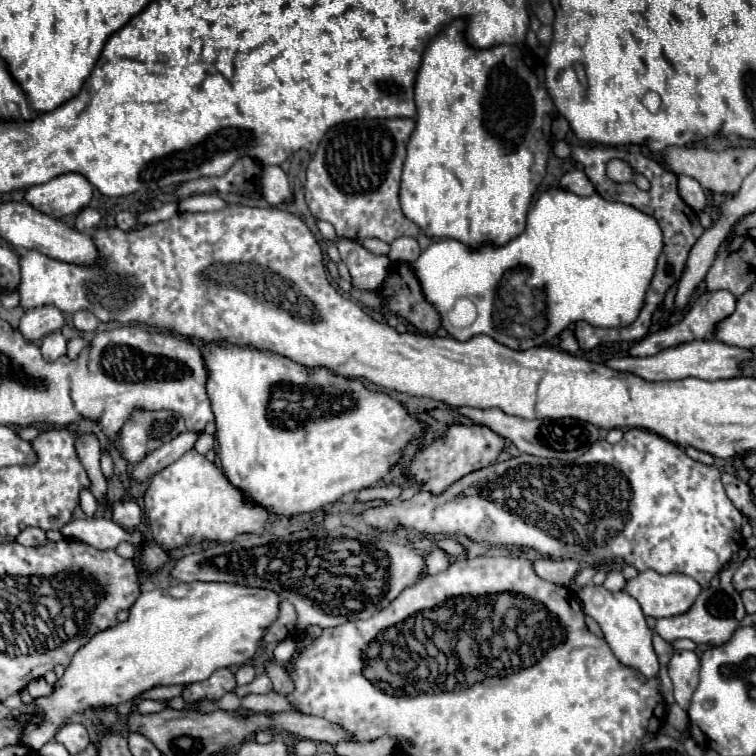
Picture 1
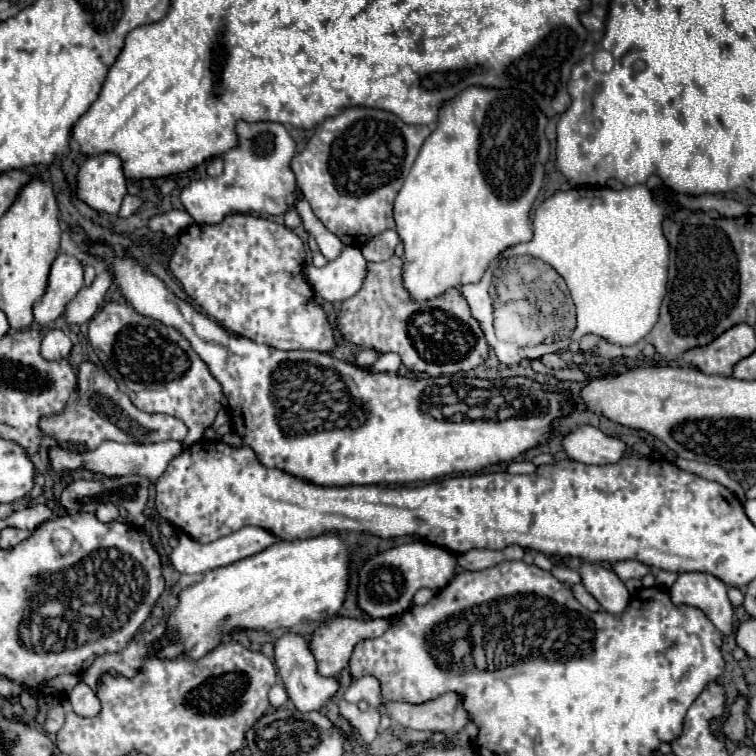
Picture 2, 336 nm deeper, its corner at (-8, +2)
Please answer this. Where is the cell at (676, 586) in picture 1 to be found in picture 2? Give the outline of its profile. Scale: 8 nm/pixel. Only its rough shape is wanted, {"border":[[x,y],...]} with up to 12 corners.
{"border":[[682,573],[670,587],[676,605],[700,607],[732,635],[728,587],[710,573]]}

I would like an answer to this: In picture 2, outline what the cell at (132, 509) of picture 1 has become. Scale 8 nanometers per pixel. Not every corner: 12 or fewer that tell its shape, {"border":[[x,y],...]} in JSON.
{"border":[[100,503],[96,517],[110,523],[118,517],[118,509],[112,503]]}

